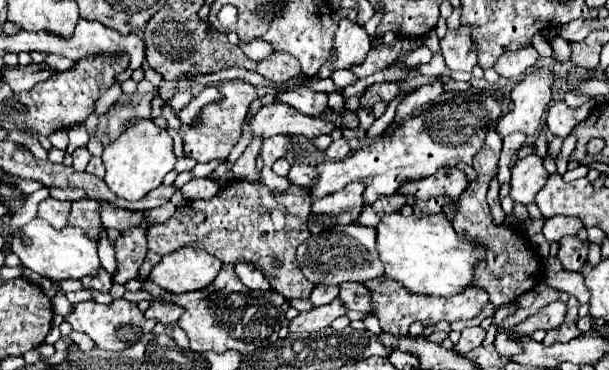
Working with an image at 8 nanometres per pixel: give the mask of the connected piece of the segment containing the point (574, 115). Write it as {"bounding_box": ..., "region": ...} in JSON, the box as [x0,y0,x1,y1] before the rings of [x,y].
{"bounding_box":[547,100,591,138],"region":[[[555,100],[547,112],[547,130],[553,134],[553,136],[561,136],[561,138],[567,138],[571,134],[571,130],[583,122],[591,112],[591,104],[583,104],[579,110],[571,110],[567,108],[565,102],[561,100]]]}

